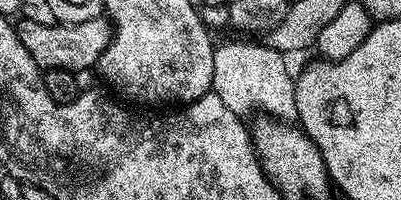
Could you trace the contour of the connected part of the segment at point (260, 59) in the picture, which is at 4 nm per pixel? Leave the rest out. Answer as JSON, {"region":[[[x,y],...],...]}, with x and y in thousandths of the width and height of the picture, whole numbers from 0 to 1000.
{"region":[[[663,210],[656,215],[546,215],[539,230],[536,260],[531,265],[531,425],[526,450],[541,485],[551,485],[551,505],[561,505],[561,525],[571,525],[571,545],[581,545],[581,565],[599,585],[616,585],[623,555],[646,555],[636,565],[653,565],[666,585],[683,585],[698,605],[726,605],[741,580],[741,485],[736,480],[736,395],[731,390],[731,355],[716,340],[708,260],[681,245]]]}

